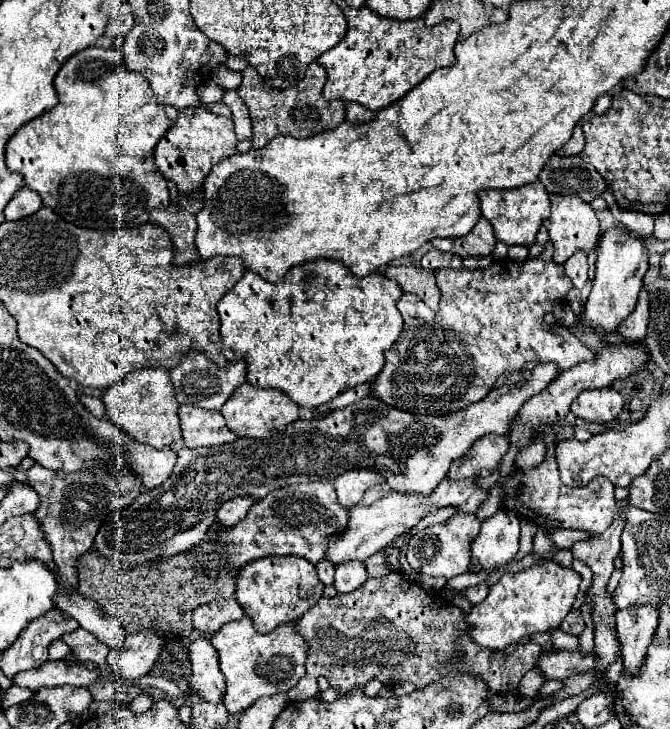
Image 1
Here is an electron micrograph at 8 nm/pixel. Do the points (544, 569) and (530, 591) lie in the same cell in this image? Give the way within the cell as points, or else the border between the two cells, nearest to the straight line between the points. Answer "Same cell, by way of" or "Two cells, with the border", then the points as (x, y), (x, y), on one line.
Same cell, by way of (530, 586)

